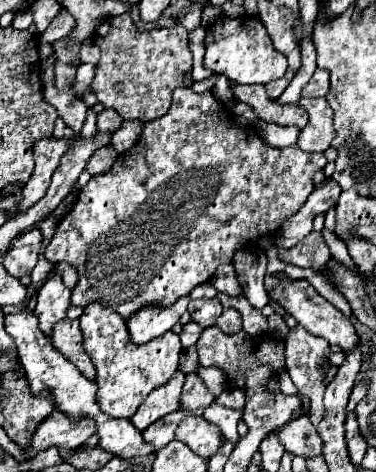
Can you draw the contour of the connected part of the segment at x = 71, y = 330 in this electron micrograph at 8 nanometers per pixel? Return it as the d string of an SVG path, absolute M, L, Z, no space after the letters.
M64 318L62 322L58 322L52 328L52 344L54 344L56 350L60 350L66 356L66 360L70 360L74 366L78 366L78 370L86 378L94 380L96 370L94 370L94 364L92 364L90 356L84 352L82 332L80 332L80 322L78 320Z

